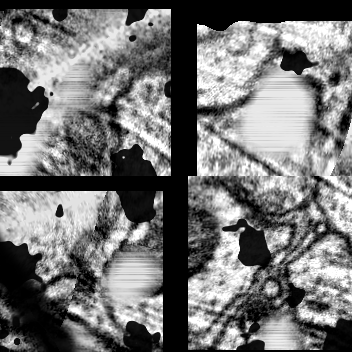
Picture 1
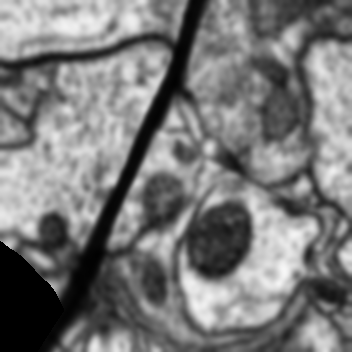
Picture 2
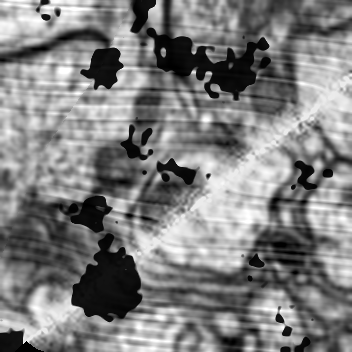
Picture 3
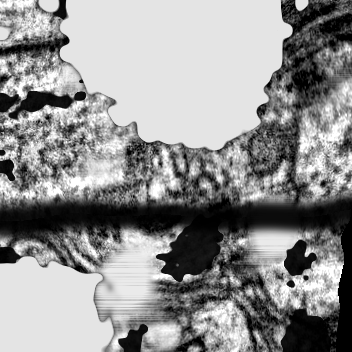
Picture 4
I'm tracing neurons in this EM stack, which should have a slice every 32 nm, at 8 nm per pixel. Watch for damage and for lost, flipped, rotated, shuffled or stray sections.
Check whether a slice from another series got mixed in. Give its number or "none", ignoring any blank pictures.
none

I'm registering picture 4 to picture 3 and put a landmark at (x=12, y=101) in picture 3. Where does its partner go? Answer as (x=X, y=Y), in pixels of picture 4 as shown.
(x=42, y=86)

